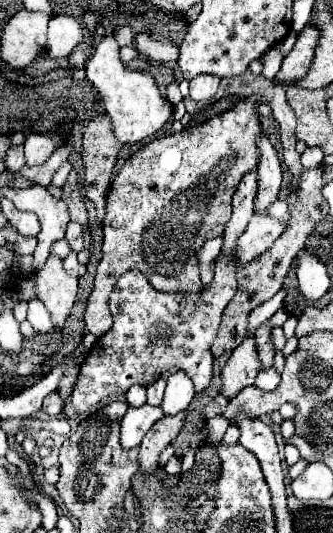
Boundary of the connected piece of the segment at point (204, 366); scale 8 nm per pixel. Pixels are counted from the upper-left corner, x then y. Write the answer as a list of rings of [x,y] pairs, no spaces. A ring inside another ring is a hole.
[[[255,169],[249,171],[243,181],[239,183],[235,195],[233,195],[233,215],[225,227],[223,233],[223,251],[217,257],[215,263],[215,279],[211,285],[203,287],[199,293],[189,295],[189,293],[159,293],[153,287],[149,287],[149,281],[143,277],[143,273],[139,271],[127,271],[119,277],[115,289],[111,291],[109,297],[109,307],[113,313],[113,327],[109,329],[109,333],[105,333],[103,337],[99,337],[97,345],[89,351],[87,359],[81,365],[77,383],[73,393],[67,397],[65,403],[65,417],[67,419],[75,419],[77,415],[83,415],[89,407],[93,407],[95,403],[99,403],[101,399],[115,395],[115,393],[127,393],[127,389],[135,383],[139,385],[151,385],[155,383],[159,377],[167,375],[171,369],[181,369],[185,371],[193,383],[195,383],[195,391],[203,391],[209,383],[211,383],[211,375],[213,375],[213,355],[211,355],[211,345],[217,337],[217,329],[221,323],[221,313],[227,307],[227,303],[233,299],[233,293],[237,291],[237,279],[235,279],[235,245],[237,239],[243,235],[243,231],[247,229],[249,219],[253,217],[253,203],[255,203],[255,195],[257,195],[257,173]]]

